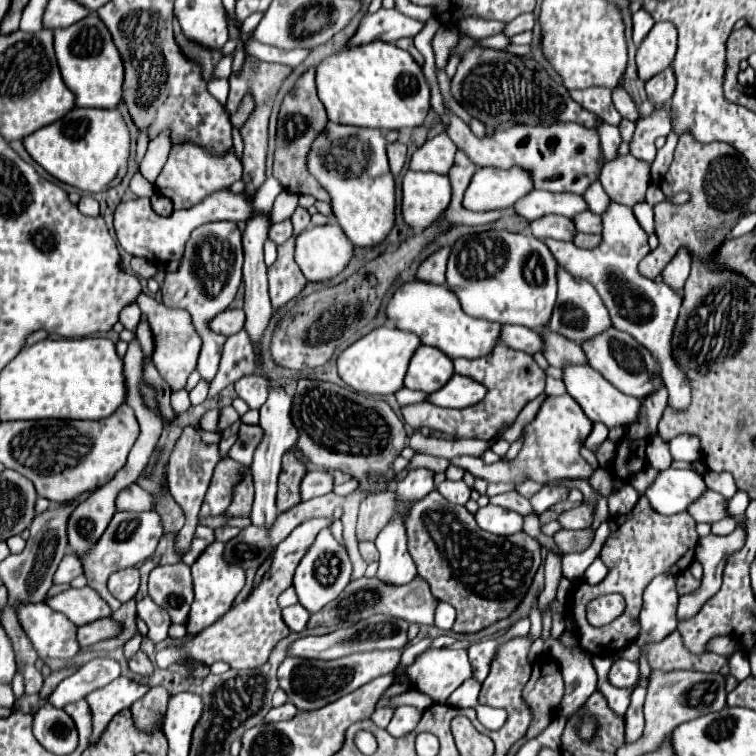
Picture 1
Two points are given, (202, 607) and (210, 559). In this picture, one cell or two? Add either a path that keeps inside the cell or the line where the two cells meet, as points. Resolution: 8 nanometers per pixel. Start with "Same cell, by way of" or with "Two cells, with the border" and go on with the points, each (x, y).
Same cell, by way of (214, 599)

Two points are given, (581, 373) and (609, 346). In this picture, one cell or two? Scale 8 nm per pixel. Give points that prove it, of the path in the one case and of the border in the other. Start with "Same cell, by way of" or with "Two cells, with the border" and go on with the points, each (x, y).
Two cells, with the border (586, 363), (591, 368), (598, 370), (620, 391), (641, 399)

